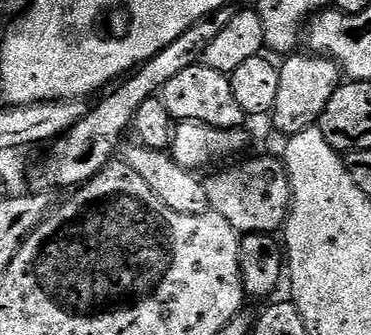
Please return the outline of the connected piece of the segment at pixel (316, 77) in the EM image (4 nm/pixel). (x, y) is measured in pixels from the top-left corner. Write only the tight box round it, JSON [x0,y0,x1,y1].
[271,53,343,136]

